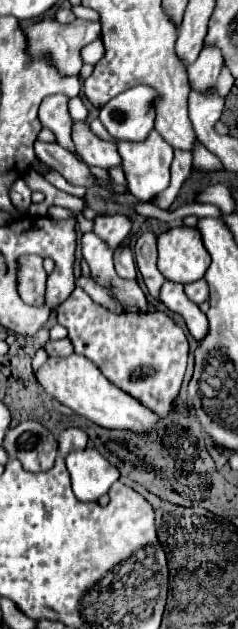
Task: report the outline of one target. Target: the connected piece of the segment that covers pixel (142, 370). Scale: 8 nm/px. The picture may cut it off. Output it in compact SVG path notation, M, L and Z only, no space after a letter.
M75 288L55 310L59 324L69 330L69 340L77 354L91 358L117 388L135 396L135 400L149 406L155 414L167 416L171 412L171 404L185 376L189 342L185 332L165 312L151 312L145 316L129 312L113 314L95 304L83 288Z

